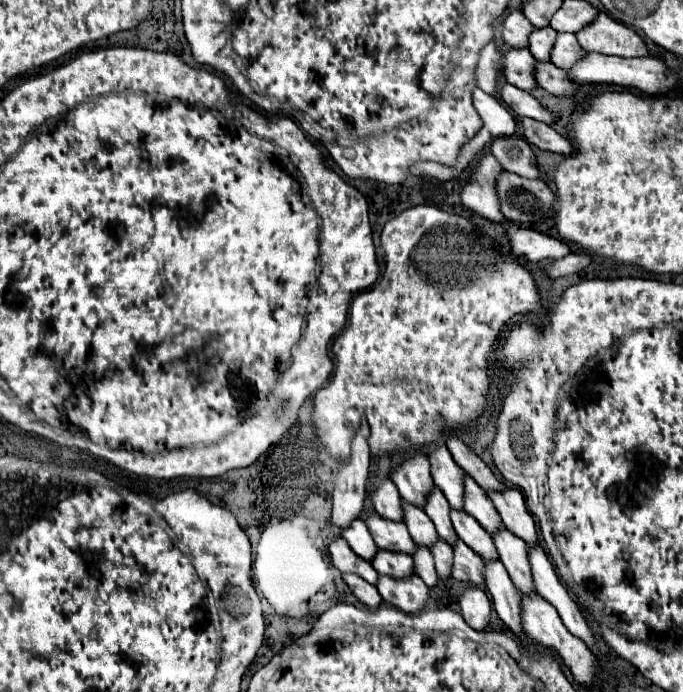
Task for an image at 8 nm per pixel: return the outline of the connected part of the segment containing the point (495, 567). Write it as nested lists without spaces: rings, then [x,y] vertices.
[[[488,559],[484,561],[482,575],[486,589],[492,595],[492,603],[498,617],[506,623],[508,629],[524,637],[524,629],[520,627],[520,597],[506,567],[502,567],[500,559]]]

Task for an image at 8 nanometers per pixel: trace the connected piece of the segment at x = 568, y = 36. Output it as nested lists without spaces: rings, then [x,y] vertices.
[[[558,33],[552,53],[550,53],[550,61],[560,69],[568,69],[568,67],[572,67],[572,63],[576,59],[580,59],[584,55],[586,53],[582,51],[582,47],[578,45],[578,41],[572,33]]]

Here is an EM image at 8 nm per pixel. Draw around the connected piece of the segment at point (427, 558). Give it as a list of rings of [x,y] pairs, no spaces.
[[[416,545],[416,551],[414,551],[412,557],[414,557],[414,573],[418,577],[422,577],[428,587],[434,587],[438,583],[438,575],[436,575],[436,569],[434,569],[434,563],[432,563],[432,555],[430,555],[428,547]]]

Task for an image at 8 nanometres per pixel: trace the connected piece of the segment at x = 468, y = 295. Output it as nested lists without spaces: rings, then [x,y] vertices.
[[[432,205],[406,209],[388,221],[382,231],[382,249],[386,253],[382,281],[354,297],[350,321],[332,347],[338,361],[334,379],[314,395],[312,423],[322,445],[336,461],[348,457],[350,441],[356,427],[360,427],[362,415],[368,417],[372,427],[372,455],[432,443],[446,427],[460,427],[466,419],[480,415],[490,385],[486,369],[494,341],[506,321],[518,313],[536,311],[540,305],[536,283],[524,265],[502,255],[494,241],[468,219]]]

